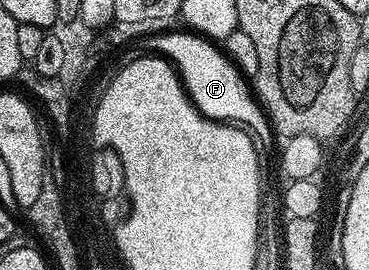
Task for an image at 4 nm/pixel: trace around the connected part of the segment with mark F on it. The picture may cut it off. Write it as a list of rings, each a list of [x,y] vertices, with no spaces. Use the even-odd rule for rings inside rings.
[[[191,32],[186,33],[160,33],[158,36],[138,39],[133,46],[136,50],[133,60],[135,62],[163,62],[163,66],[171,70],[171,78],[175,78],[175,86],[179,86],[179,94],[183,94],[183,102],[187,102],[187,106],[195,110],[195,118],[199,118],[199,122],[207,122],[207,124],[211,122],[216,128],[225,128],[229,120],[241,118],[253,124],[261,132],[263,140],[273,140],[272,127],[260,103],[253,97],[248,83],[235,69],[231,59],[218,45],[212,44],[208,39]]]

